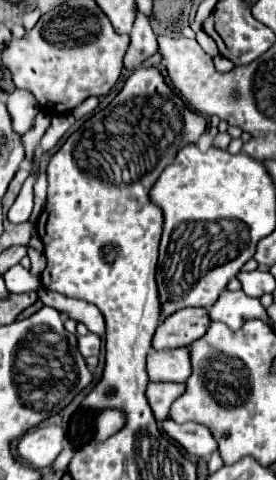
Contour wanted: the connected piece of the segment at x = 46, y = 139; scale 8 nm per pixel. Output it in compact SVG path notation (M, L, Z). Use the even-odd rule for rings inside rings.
M71 113L67 115L53 115L51 117L51 125L45 131L45 135L41 137L41 149L49 151L51 147L55 147L55 143L63 137L63 133L75 123L75 117Z

